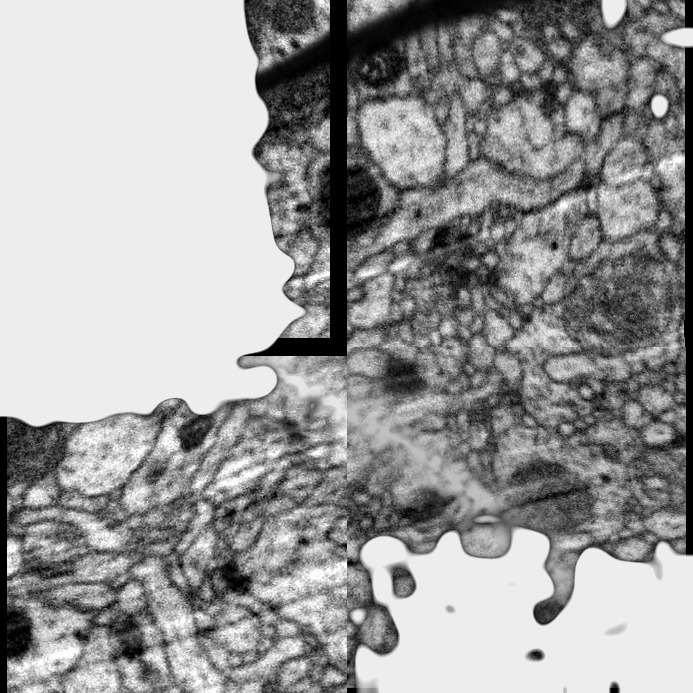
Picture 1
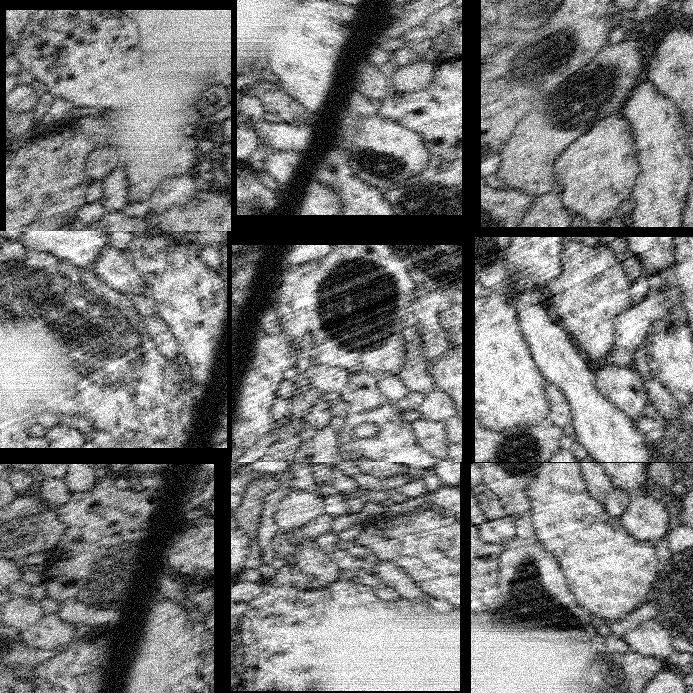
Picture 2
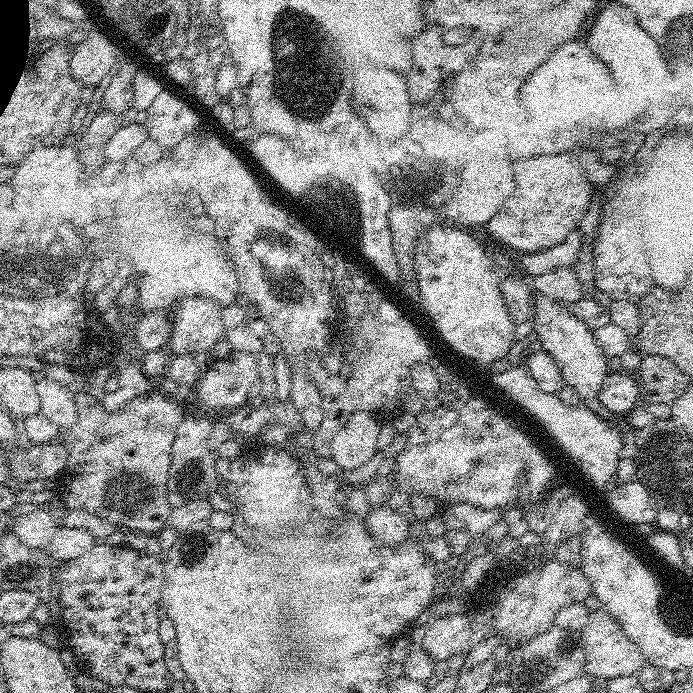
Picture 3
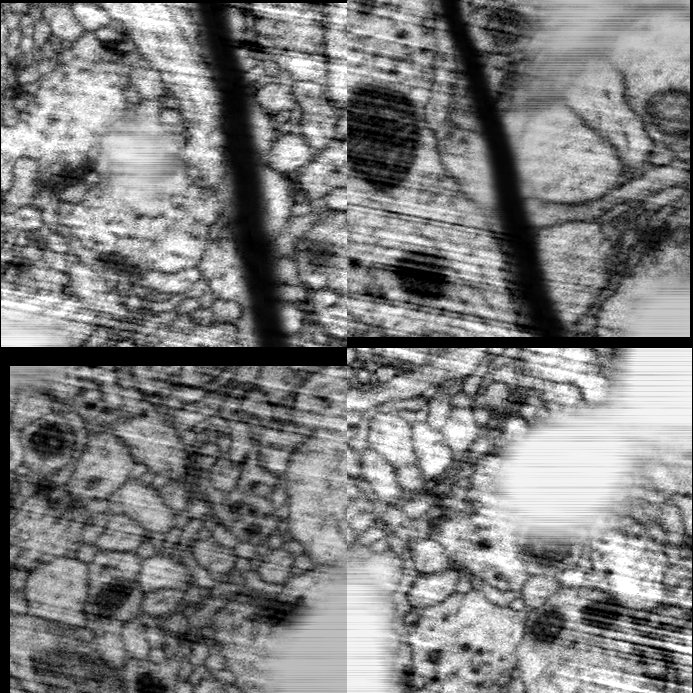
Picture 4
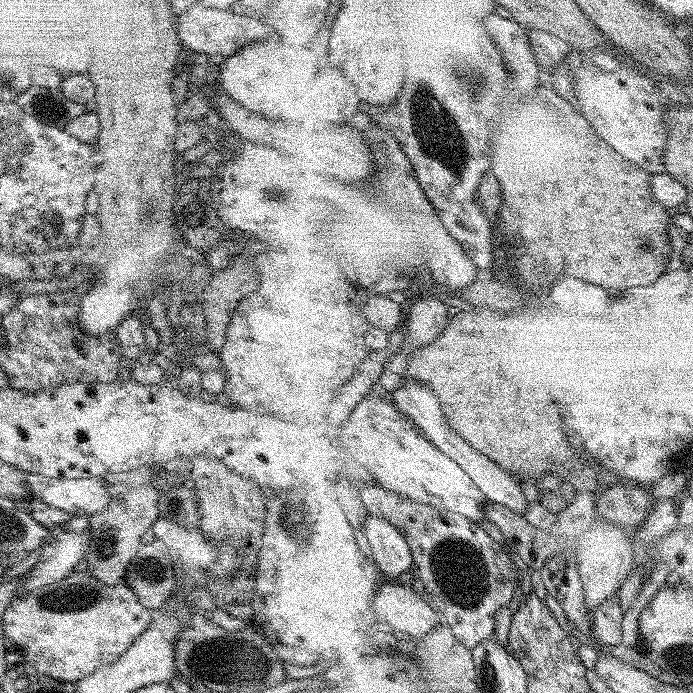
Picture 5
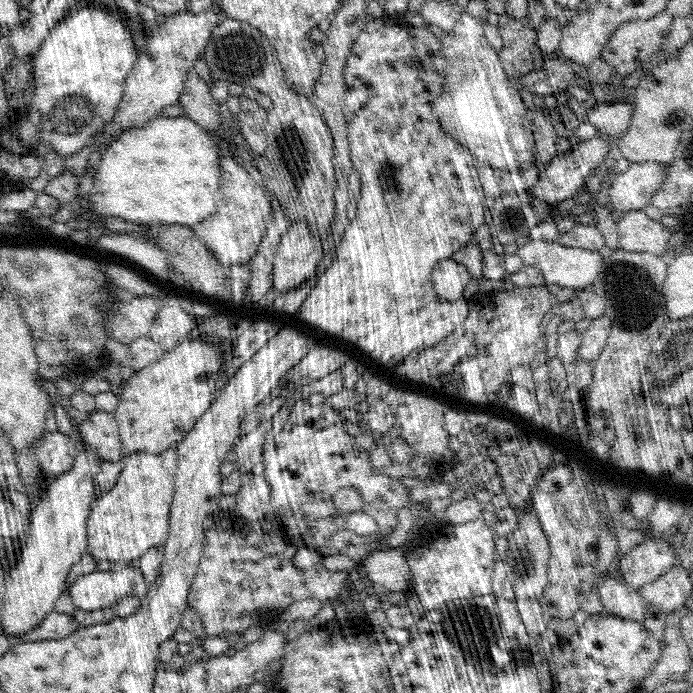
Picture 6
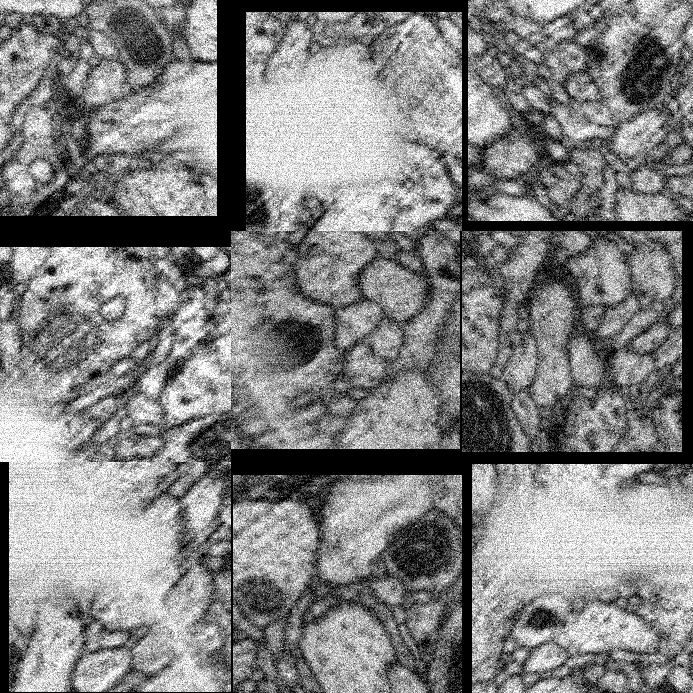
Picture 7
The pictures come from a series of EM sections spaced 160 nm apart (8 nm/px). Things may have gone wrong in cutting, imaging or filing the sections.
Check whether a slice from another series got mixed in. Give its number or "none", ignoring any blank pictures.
5

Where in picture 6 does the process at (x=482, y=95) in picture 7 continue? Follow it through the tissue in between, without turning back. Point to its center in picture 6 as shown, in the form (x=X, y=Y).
(x=481, y=106)

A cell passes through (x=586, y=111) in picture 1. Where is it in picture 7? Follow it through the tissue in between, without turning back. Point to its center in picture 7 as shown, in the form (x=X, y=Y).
(x=636, y=135)

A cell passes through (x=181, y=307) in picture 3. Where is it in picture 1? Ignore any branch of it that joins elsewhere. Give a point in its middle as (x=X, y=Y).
(x=496, y=329)

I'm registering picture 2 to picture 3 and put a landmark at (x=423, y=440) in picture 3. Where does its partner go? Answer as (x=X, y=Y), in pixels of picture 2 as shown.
(x=376, y=530)

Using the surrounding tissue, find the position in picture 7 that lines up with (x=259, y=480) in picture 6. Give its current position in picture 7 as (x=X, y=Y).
(x=27, y=304)

